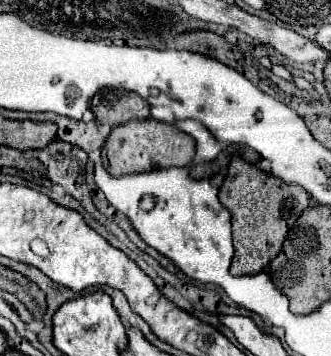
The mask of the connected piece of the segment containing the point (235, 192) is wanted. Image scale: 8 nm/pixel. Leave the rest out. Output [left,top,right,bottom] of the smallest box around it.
[219,155,309,275]

